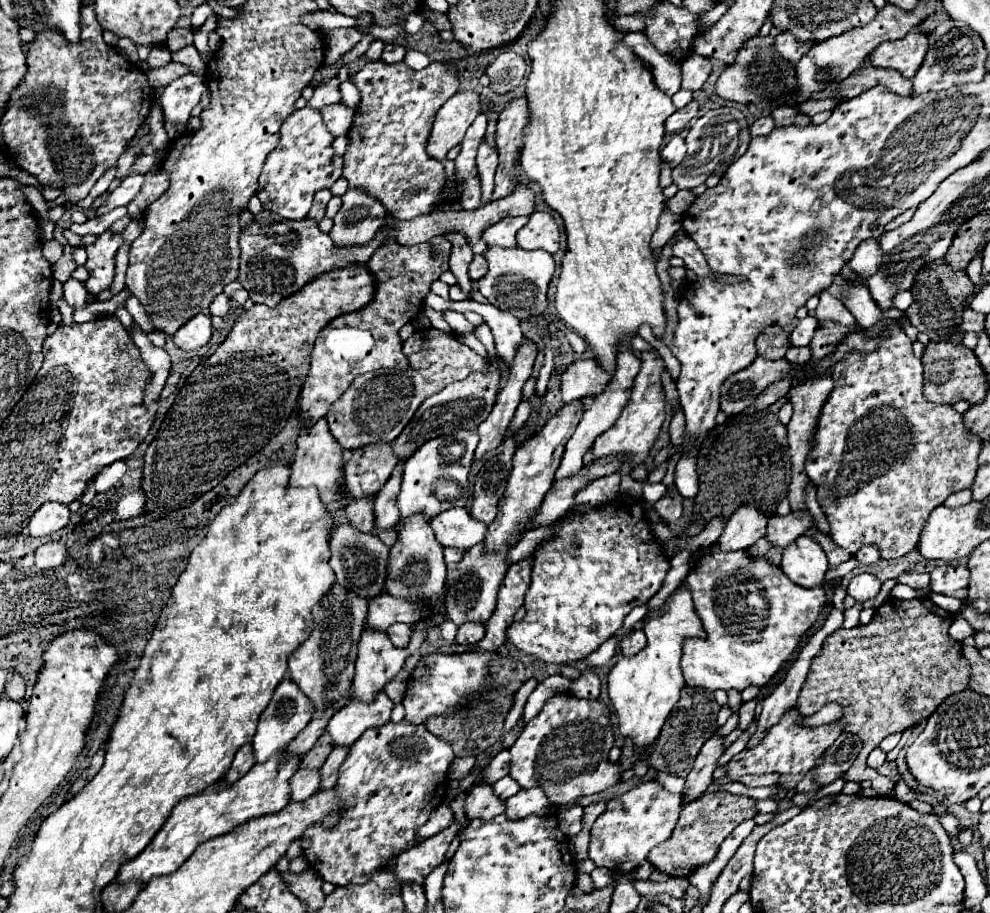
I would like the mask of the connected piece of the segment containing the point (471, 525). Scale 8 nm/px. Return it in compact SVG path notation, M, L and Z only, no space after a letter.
M448 509L444 513L438 513L430 519L430 525L436 533L436 539L444 547L456 547L456 549L468 549L472 545L478 545L486 535L486 525L472 519L466 509Z

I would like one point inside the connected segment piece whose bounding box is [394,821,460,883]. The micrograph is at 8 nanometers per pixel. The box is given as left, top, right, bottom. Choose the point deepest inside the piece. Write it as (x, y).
(414, 863)

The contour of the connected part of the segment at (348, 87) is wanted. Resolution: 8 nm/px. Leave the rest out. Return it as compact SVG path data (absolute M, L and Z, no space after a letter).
M352 77L346 79L346 81L340 85L340 91L342 91L342 103L348 105L350 109L356 109L356 105L360 103L360 95L358 95L358 89L356 89Z

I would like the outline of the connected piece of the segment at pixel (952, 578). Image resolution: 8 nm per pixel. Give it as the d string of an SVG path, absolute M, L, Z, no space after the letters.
M944 565L932 571L932 591L964 599L968 595L968 567Z

